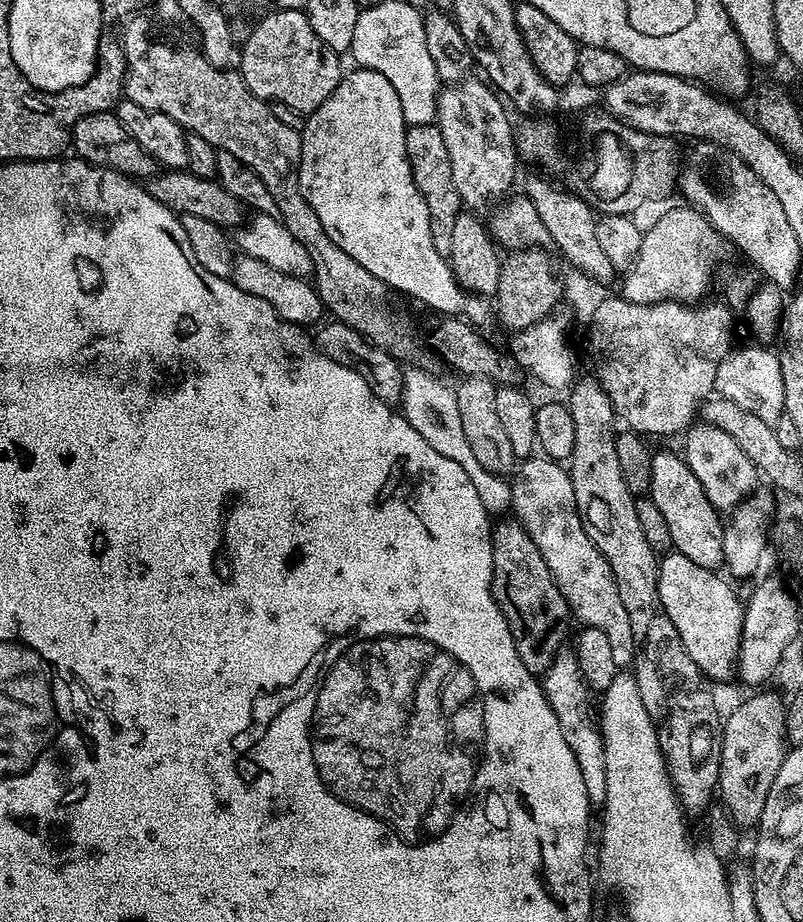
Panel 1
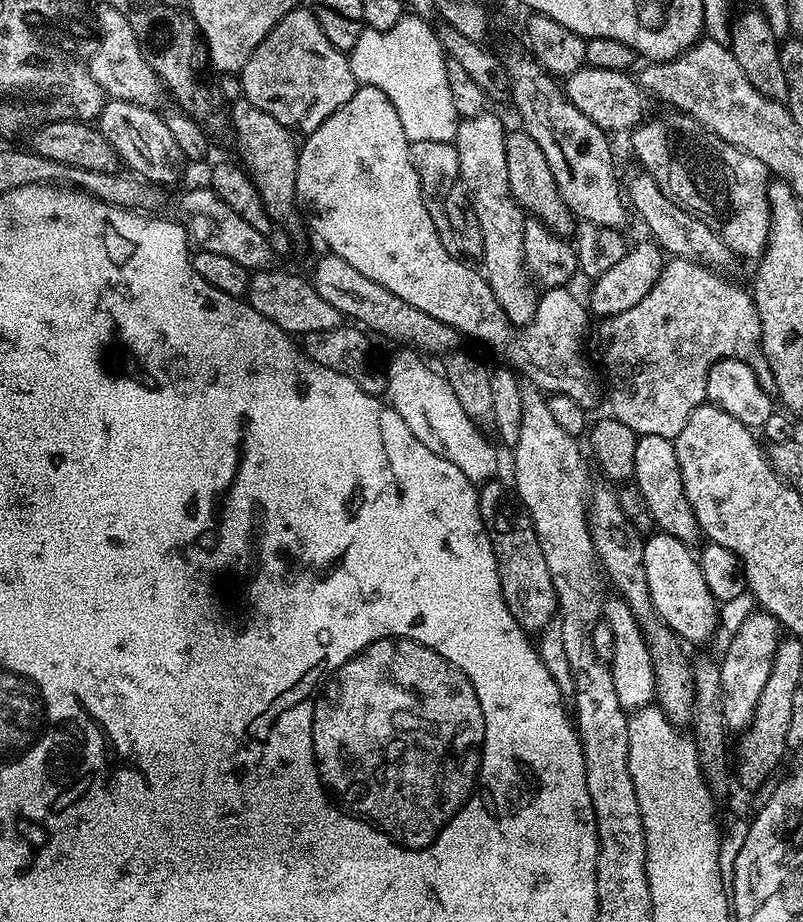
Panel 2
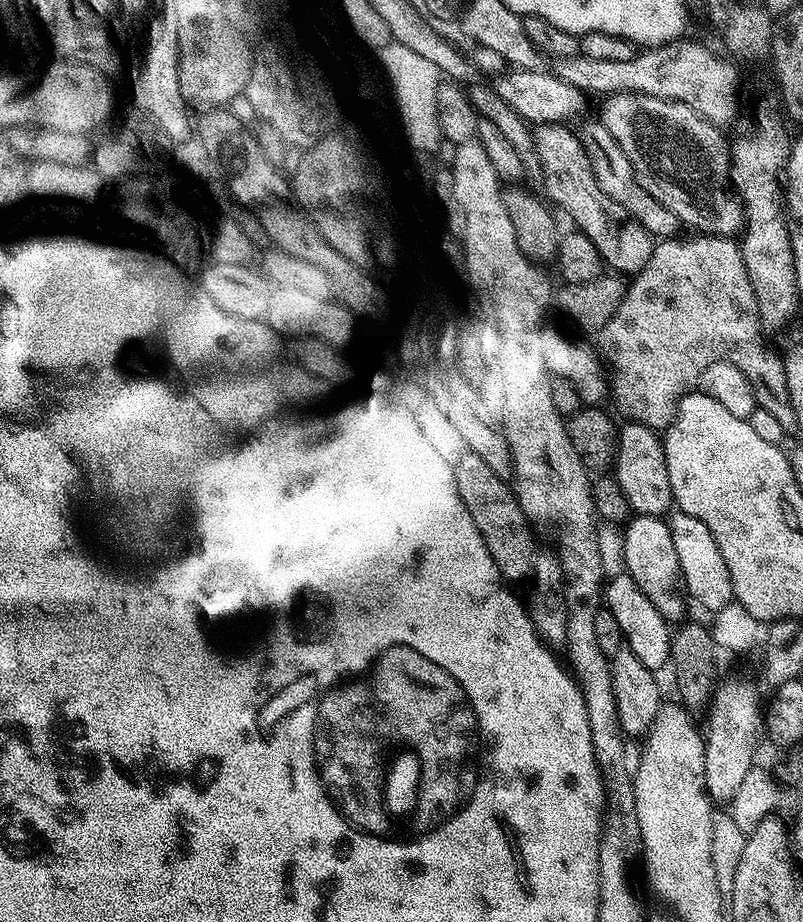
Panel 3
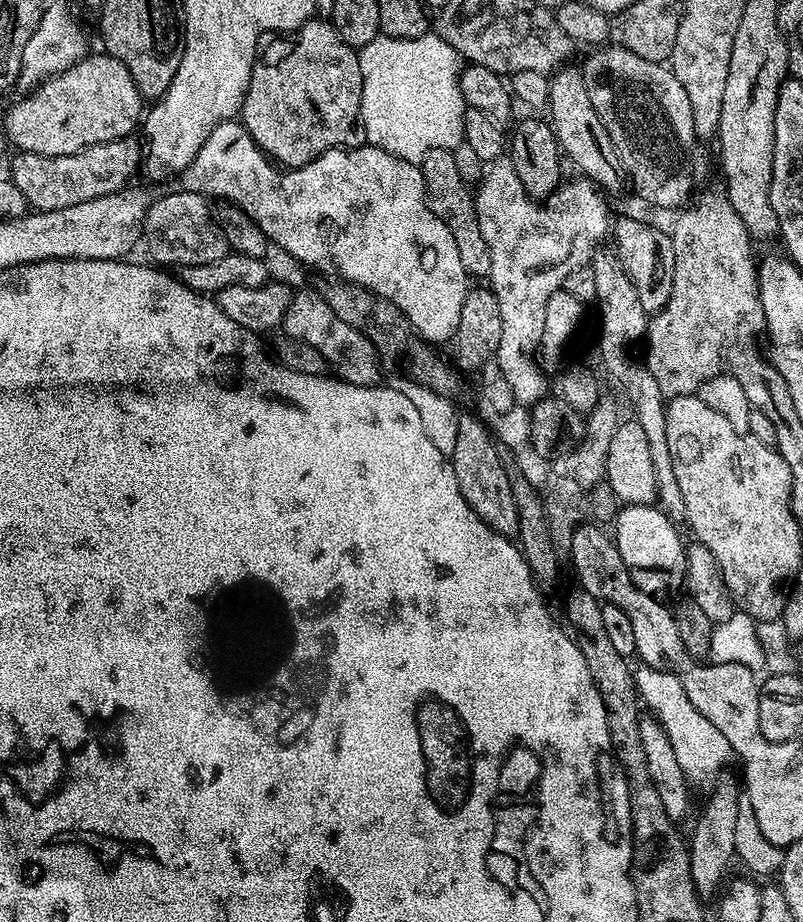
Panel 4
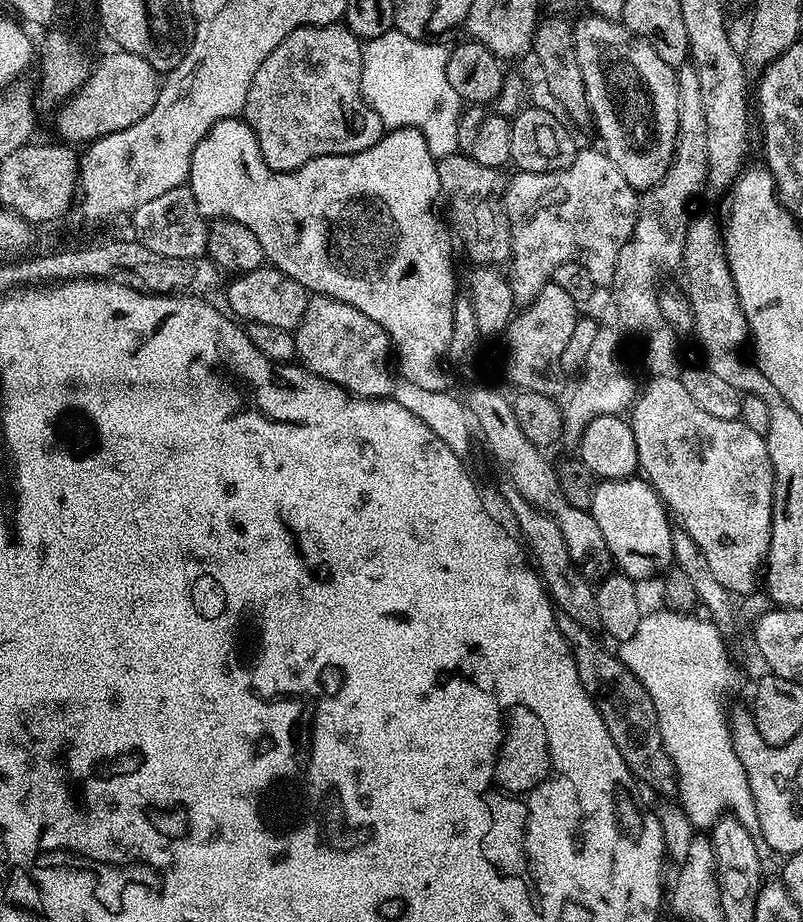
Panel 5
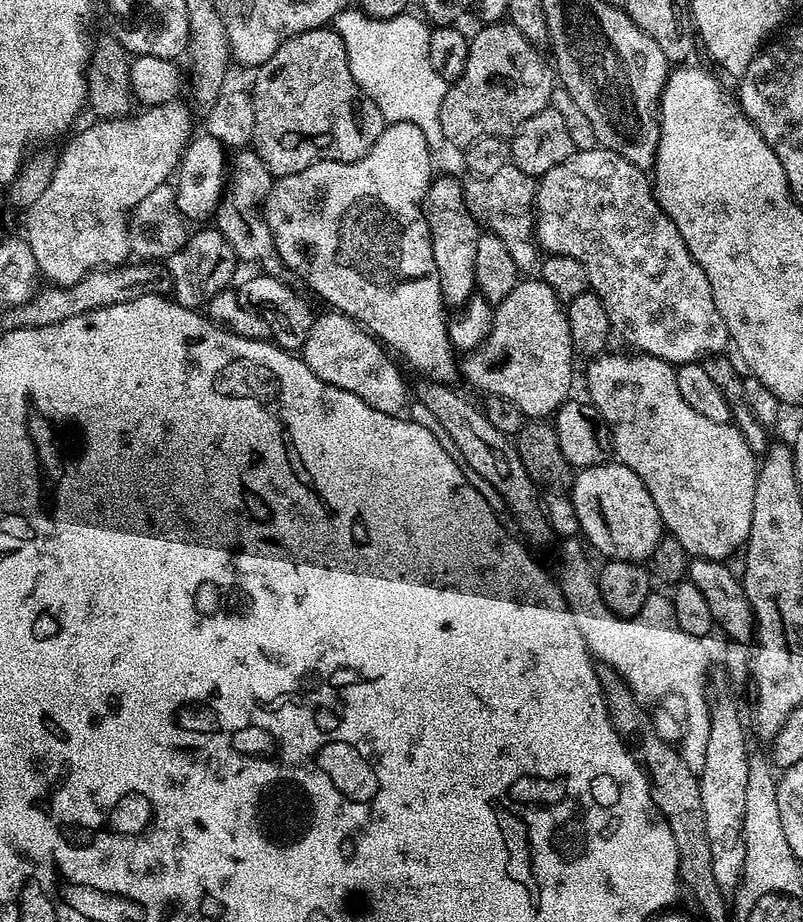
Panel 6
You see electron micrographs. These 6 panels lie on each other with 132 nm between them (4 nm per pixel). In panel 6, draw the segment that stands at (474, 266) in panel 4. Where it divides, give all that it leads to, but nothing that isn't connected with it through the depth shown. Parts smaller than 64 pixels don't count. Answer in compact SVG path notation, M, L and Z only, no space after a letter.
M510 162L495 174L469 175L467 179L463 181L464 201L477 224L491 235L502 238L506 250L510 250L510 258L514 258L514 266L521 274L535 273L542 260L537 241L534 239L537 181L533 177L524 176L522 170L518 170Z

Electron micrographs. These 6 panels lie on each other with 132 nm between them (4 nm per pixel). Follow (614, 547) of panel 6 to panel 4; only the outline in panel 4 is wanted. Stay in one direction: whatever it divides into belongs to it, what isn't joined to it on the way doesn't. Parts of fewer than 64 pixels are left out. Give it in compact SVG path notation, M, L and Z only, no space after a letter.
M630 504L616 512L615 524L618 554L622 554L622 562L626 562L630 578L642 591L660 598L665 595L663 592L676 592L685 587L686 544L680 541L677 525L667 513L652 504Z

